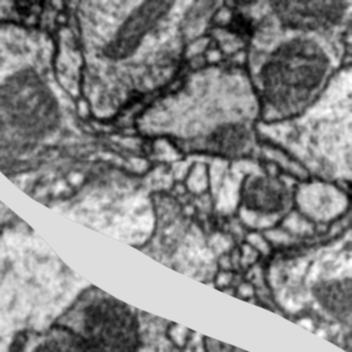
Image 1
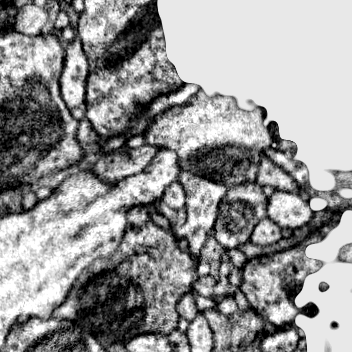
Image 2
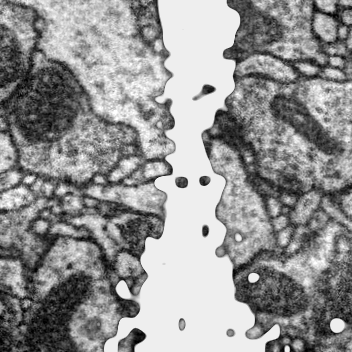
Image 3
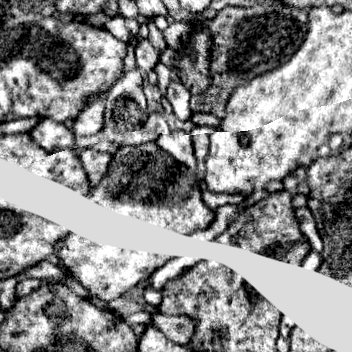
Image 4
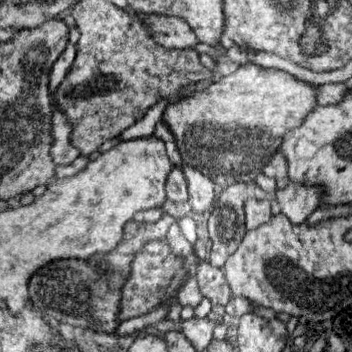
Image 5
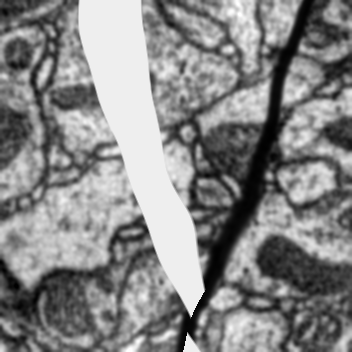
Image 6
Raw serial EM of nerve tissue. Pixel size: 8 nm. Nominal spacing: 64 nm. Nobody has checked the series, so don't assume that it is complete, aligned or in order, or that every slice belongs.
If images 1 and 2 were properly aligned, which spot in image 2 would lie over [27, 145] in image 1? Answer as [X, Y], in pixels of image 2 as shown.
[24, 169]

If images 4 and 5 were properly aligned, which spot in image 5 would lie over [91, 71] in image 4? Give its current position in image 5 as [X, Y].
[257, 262]

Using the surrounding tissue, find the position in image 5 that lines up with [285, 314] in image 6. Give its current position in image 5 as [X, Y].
[285, 326]

